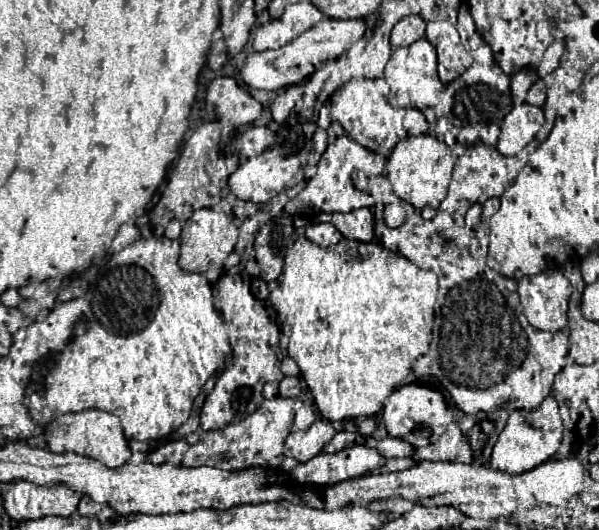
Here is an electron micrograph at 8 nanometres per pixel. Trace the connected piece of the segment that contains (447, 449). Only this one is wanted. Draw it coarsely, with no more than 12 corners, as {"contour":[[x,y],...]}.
{"contour":[[451,422],[431,452],[419,448],[415,460],[453,462],[461,442],[461,428]]}

